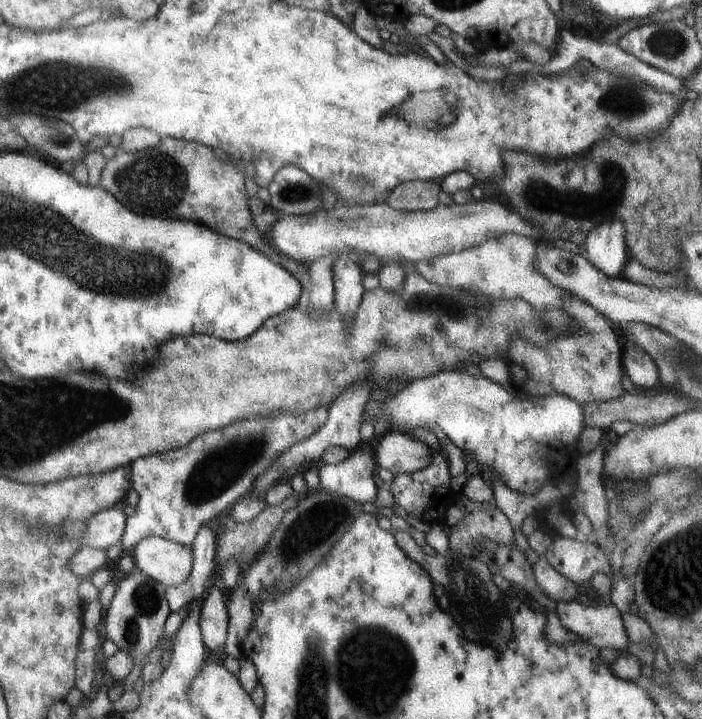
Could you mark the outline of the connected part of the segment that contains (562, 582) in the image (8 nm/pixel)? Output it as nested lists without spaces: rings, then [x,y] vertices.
[[[539,557],[531,566],[538,586],[556,602],[572,602],[578,600],[578,595],[583,591],[575,582],[568,580],[556,572],[548,561]]]

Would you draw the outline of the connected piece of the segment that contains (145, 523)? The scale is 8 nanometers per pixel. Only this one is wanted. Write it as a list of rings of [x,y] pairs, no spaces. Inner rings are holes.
[[[317,407],[303,415],[287,415],[275,412],[270,417],[258,420],[235,422],[232,426],[208,431],[193,438],[185,447],[172,449],[162,454],[136,459],[128,466],[131,488],[139,494],[135,513],[127,518],[125,533],[118,545],[122,552],[131,553],[143,539],[159,536],[193,549],[198,529],[208,520],[231,510],[235,502],[250,492],[256,478],[271,466],[273,458],[287,450],[295,442],[311,437],[328,418],[326,407]]]

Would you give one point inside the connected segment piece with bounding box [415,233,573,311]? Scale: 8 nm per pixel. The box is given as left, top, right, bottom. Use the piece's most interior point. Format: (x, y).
(503, 268)

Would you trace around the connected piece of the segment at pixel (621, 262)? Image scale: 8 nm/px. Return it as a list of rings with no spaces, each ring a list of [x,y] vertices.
[[[612,219],[589,230],[586,258],[605,275],[618,278],[630,261],[626,257],[626,247],[625,226],[620,219]]]

